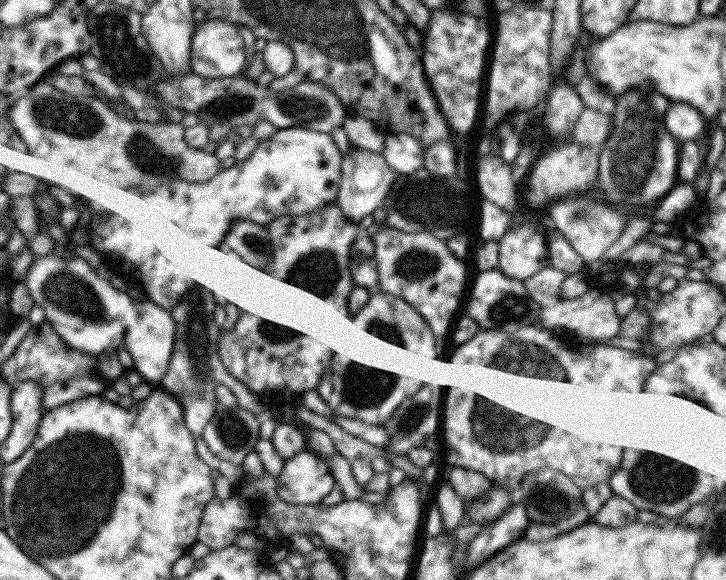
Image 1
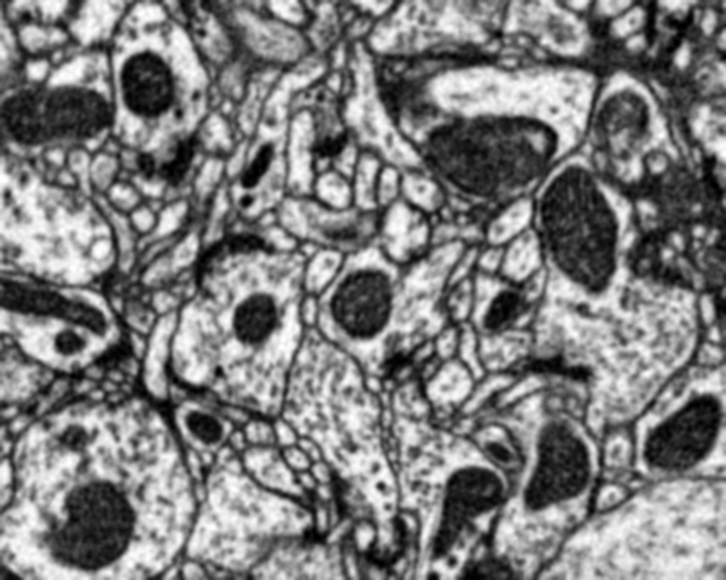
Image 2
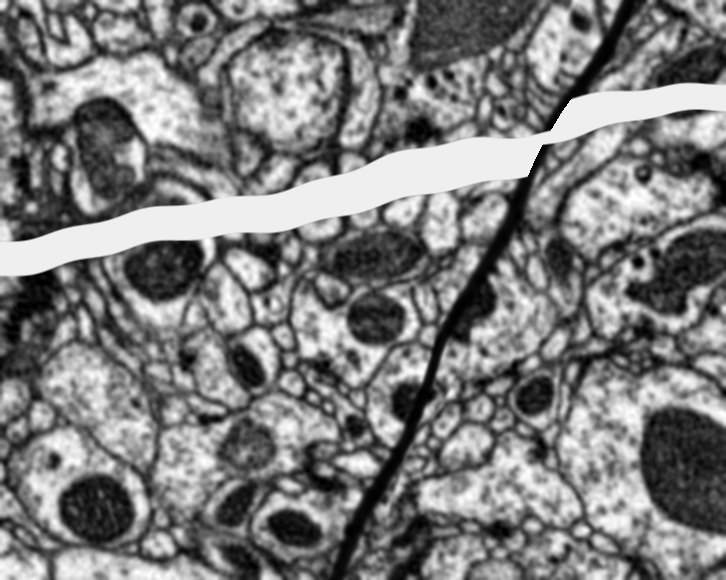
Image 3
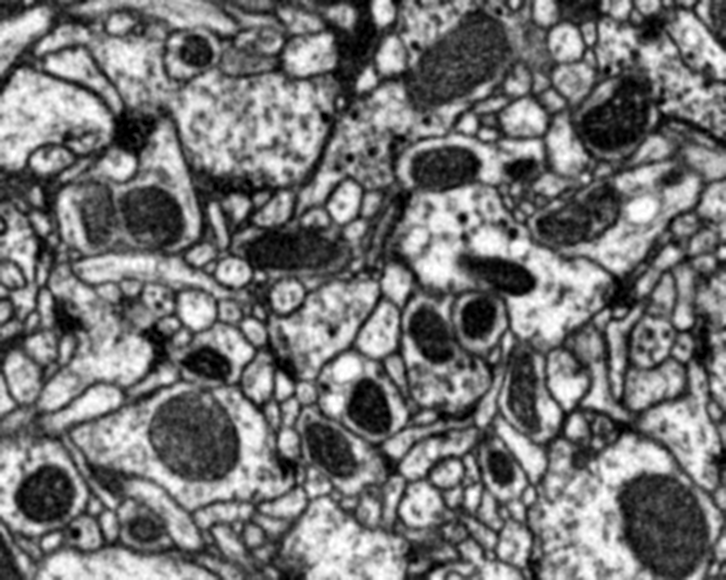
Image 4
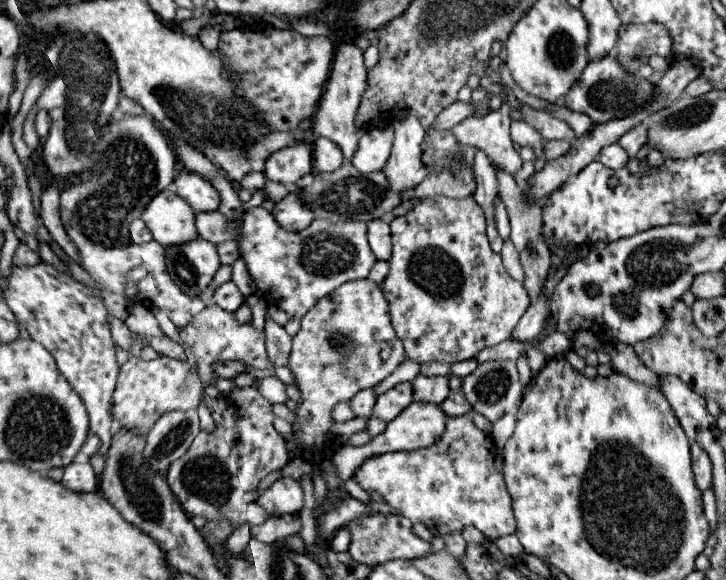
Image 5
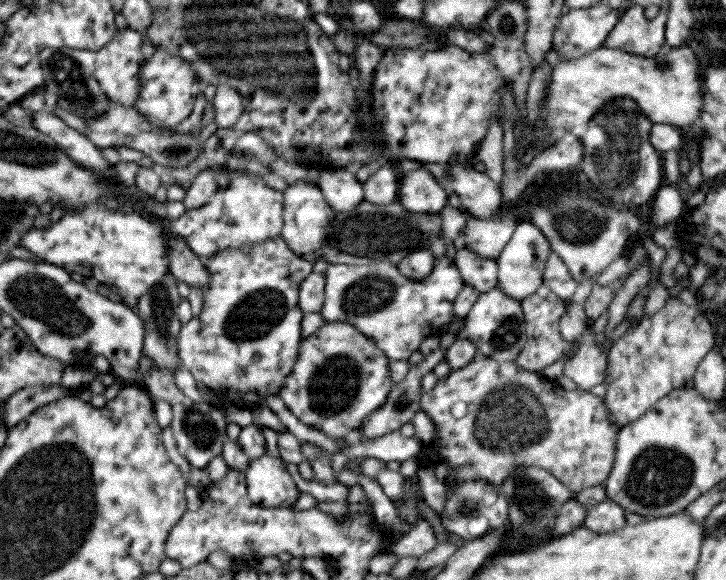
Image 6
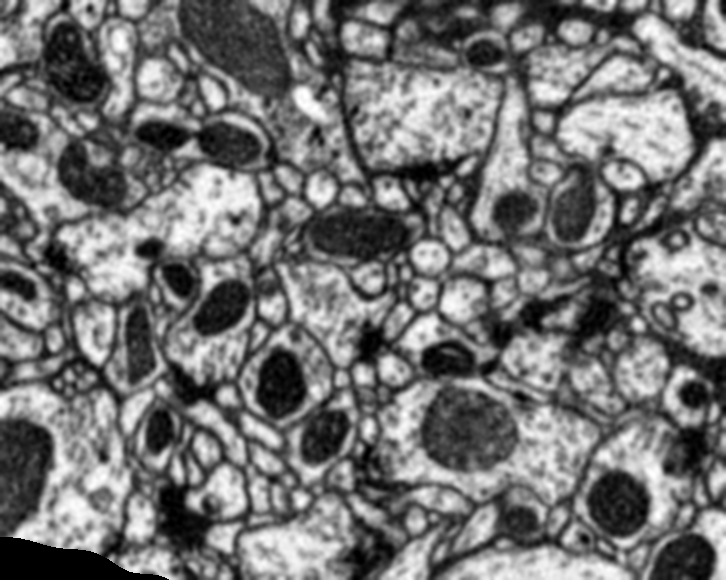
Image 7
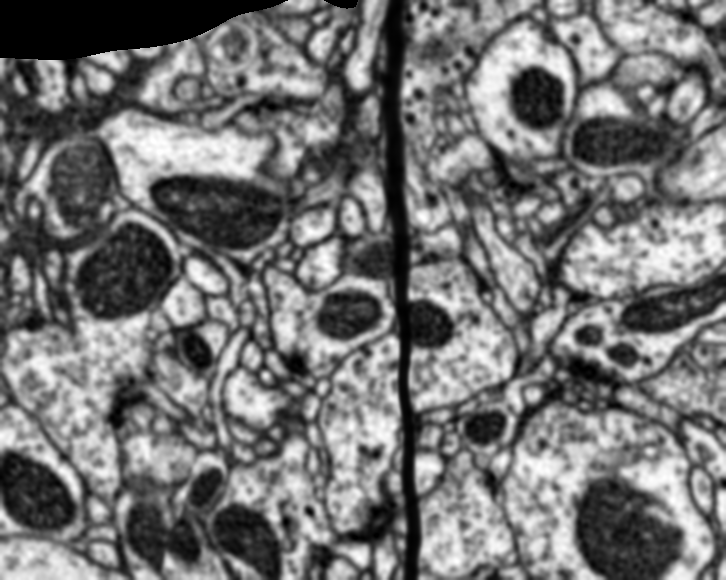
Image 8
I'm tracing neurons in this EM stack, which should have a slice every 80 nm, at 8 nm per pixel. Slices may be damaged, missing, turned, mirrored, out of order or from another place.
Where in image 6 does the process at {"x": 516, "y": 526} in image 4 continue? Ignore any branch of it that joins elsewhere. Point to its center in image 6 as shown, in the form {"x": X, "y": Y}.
{"x": 230, "y": 521}

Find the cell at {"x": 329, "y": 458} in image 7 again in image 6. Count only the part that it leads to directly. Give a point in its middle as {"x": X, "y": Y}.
{"x": 404, "y": 399}

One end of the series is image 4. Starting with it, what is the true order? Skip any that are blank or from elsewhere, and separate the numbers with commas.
4, 7, 1, 6, 3, 5, 8, 2

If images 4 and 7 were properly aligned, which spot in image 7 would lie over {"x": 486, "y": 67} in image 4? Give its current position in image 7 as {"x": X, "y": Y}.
{"x": 207, "y": 37}

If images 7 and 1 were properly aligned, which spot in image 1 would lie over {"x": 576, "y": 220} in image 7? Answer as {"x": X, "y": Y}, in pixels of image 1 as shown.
{"x": 632, "y": 182}

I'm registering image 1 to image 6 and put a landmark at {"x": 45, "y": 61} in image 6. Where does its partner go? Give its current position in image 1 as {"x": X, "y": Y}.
{"x": 90, "y": 19}

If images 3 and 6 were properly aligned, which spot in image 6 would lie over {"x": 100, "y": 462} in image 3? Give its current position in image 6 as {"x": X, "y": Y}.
{"x": 654, "y": 425}

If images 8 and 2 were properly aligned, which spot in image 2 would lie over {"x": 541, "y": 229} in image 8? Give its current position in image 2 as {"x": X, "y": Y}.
{"x": 142, "y": 210}

